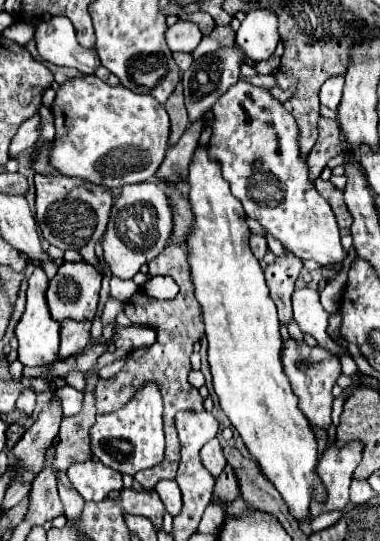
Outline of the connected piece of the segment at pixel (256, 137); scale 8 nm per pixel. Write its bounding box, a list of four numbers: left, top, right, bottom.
[207,80,349,266]

